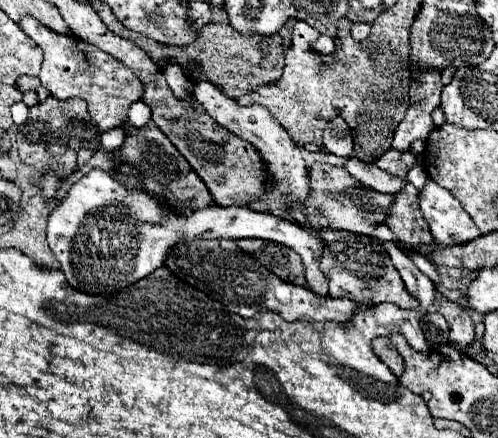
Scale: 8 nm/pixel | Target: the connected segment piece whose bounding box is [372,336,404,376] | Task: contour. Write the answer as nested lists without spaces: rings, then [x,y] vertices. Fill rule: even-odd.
[[[376,338],[372,340],[372,346],[374,346],[374,352],[376,356],[396,374],[400,376],[404,372],[404,364],[402,364],[402,356],[398,354],[398,350],[388,342],[388,338]]]

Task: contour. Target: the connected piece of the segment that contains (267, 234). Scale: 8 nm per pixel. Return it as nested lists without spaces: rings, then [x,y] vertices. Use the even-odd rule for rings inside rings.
[[[92,168],[70,186],[68,194],[58,200],[48,218],[48,244],[60,262],[60,270],[74,288],[88,294],[110,294],[138,282],[156,268],[164,266],[164,256],[176,240],[196,238],[262,238],[284,244],[302,258],[308,282],[306,288],[316,296],[328,296],[328,278],[320,272],[324,244],[318,232],[252,208],[214,206],[196,210],[188,216],[176,216],[176,212],[168,212],[168,208],[144,190],[124,188],[124,184],[114,180],[112,172]],[[144,218],[160,218],[160,224],[144,222]]]

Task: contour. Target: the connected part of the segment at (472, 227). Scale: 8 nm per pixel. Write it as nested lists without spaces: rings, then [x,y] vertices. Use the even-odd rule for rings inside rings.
[[[426,178],[426,184],[418,194],[418,204],[432,236],[440,244],[460,244],[480,236],[480,230],[462,204],[452,196],[452,192],[432,182],[432,178]]]

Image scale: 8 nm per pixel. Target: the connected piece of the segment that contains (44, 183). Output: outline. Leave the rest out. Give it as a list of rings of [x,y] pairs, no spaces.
[[[46,174],[46,176],[42,176],[42,178],[40,178],[38,186],[42,188],[42,192],[44,192],[44,198],[46,198],[46,200],[50,200],[50,198],[56,198],[56,188],[58,188],[60,180],[62,180],[62,178],[58,178],[58,176],[52,176],[52,174]]]

